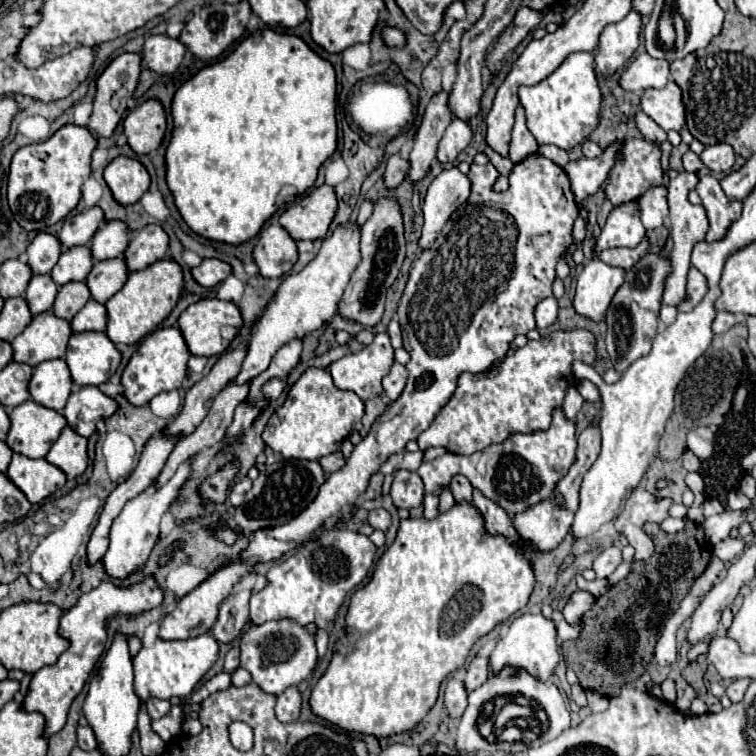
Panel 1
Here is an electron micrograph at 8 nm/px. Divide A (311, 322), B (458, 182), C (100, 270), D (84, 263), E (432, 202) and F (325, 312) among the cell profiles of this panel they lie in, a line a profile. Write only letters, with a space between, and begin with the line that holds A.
A F
B E
C
D

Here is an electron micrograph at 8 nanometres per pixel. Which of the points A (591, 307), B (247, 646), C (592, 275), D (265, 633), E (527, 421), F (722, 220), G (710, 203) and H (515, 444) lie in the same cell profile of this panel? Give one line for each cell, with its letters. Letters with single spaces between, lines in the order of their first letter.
A C
B D
E
F G
H

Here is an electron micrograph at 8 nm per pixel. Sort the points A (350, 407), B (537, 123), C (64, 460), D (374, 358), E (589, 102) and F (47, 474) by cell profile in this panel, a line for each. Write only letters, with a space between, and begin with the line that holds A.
A
B E
C
D
F

